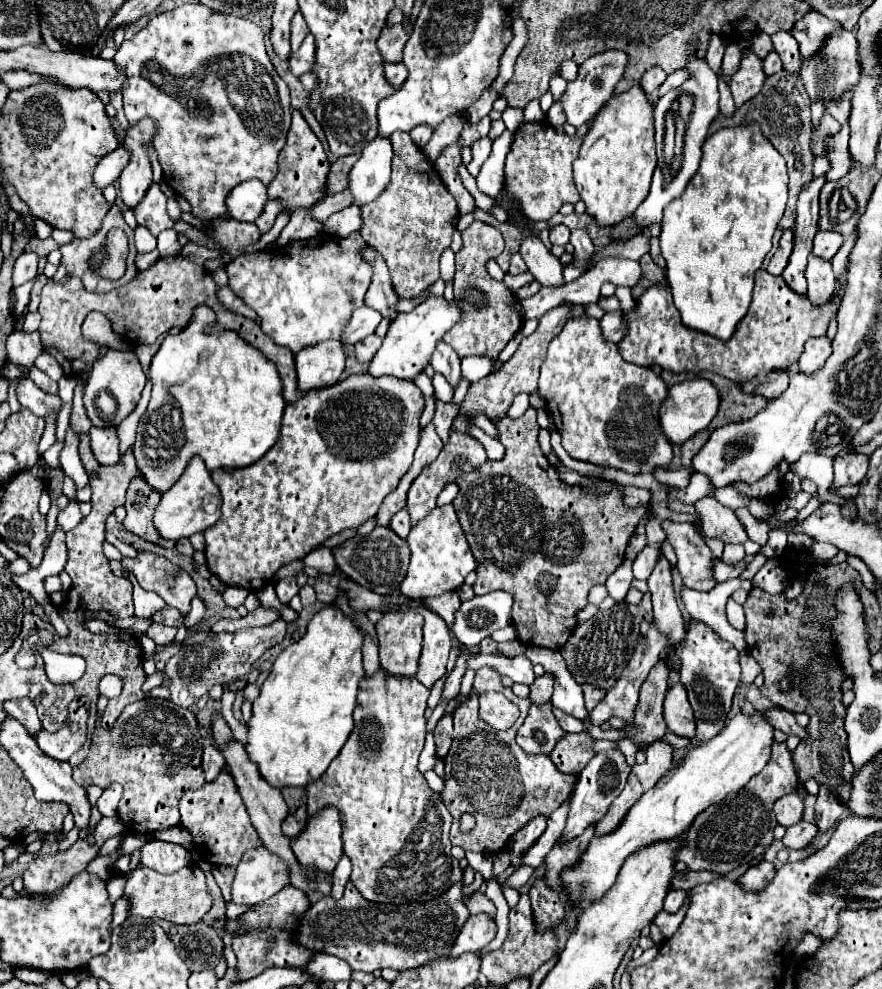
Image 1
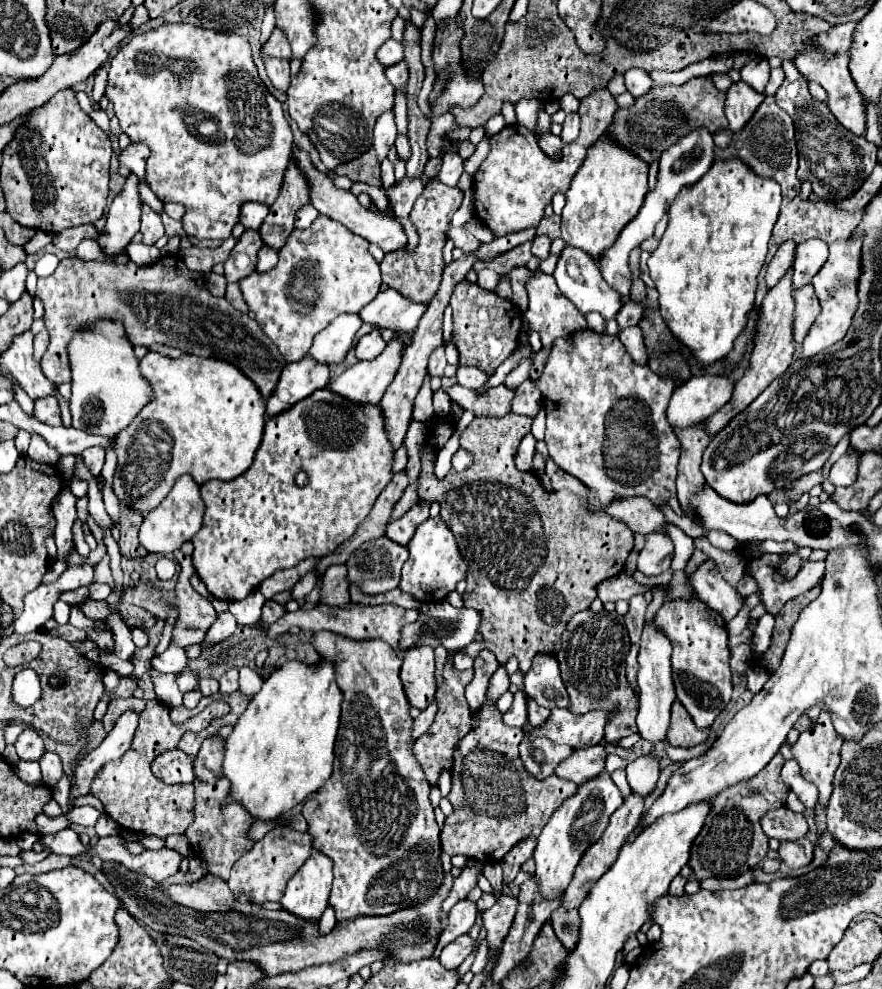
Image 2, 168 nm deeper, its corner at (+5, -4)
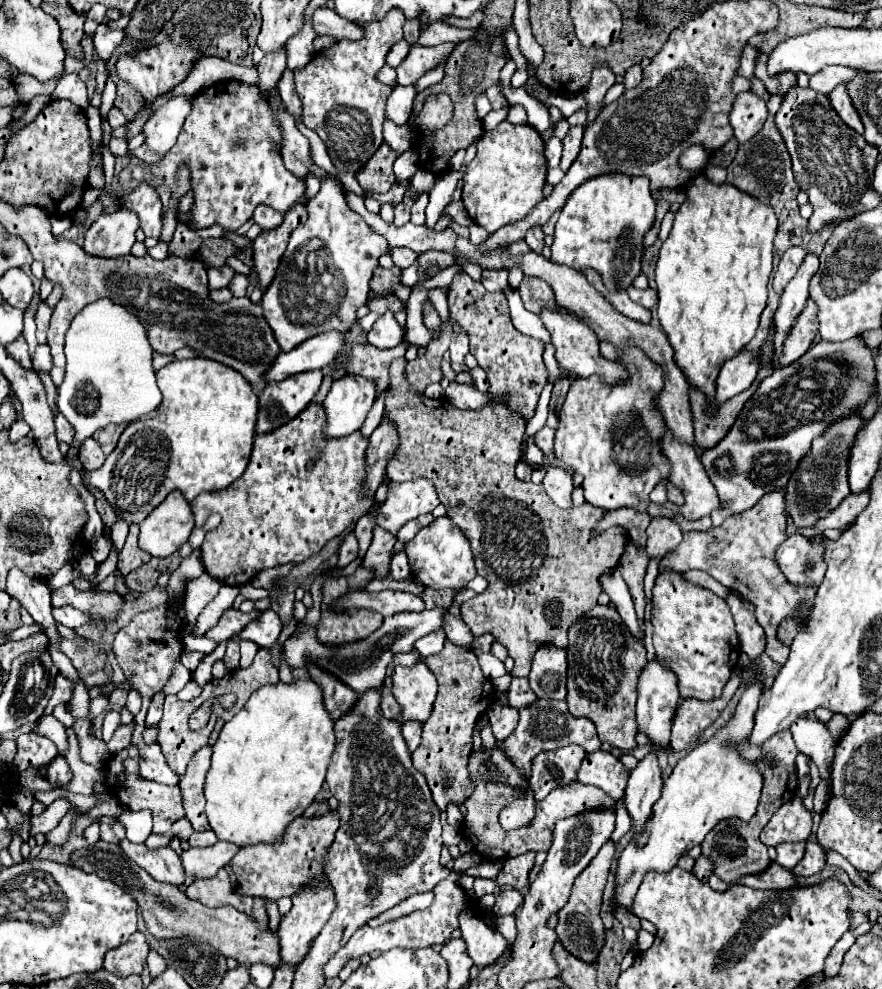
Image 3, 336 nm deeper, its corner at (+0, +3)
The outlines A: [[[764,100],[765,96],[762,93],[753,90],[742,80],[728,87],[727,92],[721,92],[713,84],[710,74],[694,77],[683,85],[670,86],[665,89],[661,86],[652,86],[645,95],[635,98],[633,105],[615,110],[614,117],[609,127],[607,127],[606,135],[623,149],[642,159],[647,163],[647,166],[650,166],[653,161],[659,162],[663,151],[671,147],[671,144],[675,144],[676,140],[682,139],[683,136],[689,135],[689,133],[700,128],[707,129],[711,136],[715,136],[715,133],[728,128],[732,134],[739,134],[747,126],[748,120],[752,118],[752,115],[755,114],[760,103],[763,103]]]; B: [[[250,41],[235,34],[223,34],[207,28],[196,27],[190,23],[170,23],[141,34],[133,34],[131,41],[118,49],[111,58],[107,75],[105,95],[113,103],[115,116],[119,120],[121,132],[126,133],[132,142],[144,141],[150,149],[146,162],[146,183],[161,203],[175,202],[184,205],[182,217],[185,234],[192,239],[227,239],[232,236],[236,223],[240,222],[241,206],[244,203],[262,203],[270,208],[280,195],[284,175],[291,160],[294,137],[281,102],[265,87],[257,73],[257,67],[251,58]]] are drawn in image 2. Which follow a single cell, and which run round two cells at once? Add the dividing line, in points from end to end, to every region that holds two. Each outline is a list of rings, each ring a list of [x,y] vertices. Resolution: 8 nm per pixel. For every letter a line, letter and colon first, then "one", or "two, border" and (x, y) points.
A: two, border (726, 92), (723, 101), (723, 111), (728, 127)
B: one

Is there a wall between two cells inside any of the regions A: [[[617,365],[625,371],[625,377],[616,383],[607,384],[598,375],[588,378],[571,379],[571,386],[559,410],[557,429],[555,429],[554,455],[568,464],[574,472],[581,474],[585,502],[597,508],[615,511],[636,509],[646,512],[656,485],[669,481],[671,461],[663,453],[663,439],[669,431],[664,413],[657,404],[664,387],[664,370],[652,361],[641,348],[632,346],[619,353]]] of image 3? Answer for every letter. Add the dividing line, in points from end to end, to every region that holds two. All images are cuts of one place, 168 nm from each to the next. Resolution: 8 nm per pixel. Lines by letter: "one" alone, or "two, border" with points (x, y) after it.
A: one

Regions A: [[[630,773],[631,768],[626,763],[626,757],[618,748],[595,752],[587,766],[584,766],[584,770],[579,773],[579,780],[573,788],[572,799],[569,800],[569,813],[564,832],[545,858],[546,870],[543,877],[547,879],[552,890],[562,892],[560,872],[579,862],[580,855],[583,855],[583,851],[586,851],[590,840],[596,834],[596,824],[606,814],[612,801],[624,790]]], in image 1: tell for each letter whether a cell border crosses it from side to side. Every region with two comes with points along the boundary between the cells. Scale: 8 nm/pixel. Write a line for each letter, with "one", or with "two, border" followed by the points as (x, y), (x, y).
A: two, border (595, 824), (589, 825), (573, 838), (559, 842)

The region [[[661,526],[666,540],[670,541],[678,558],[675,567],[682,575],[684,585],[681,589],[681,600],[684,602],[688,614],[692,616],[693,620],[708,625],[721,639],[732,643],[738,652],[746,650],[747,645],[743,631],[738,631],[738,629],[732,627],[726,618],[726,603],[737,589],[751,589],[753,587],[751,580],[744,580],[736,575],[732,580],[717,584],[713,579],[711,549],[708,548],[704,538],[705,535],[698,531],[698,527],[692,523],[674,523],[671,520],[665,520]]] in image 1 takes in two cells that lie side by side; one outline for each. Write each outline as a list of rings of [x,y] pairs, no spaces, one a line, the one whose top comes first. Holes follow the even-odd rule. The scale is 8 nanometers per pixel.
[[[665,520],[661,526],[678,558],[675,567],[682,575],[683,586],[703,592],[714,588],[717,583],[713,579],[712,553],[705,535],[692,523]]]
[[[736,575],[732,580],[719,583],[710,591],[695,591],[683,586],[681,600],[693,620],[705,623],[721,638],[736,647],[736,650],[747,649],[743,631],[738,631],[730,625],[726,618],[726,603],[728,598],[739,588],[751,589],[751,580],[744,580]]]

